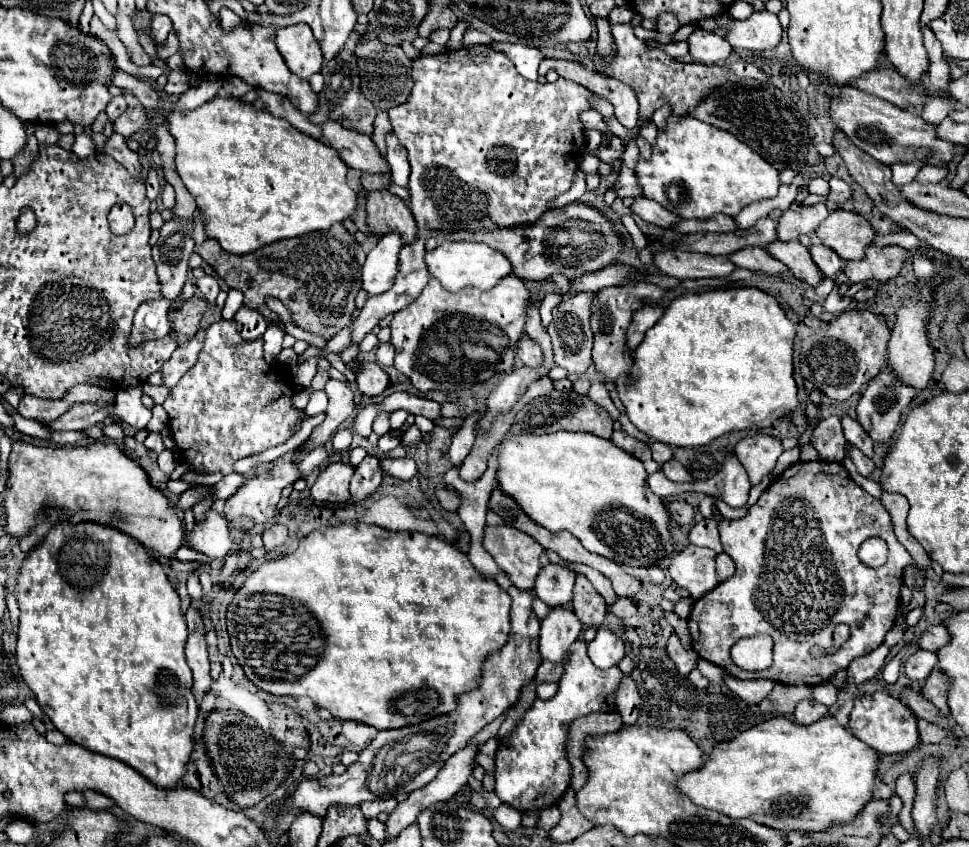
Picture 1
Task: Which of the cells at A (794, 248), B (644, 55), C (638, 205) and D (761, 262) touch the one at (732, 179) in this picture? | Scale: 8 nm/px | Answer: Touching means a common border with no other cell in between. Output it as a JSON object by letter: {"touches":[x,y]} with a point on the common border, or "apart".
{"A":"apart","B":{"touches":[680,115]},"C":{"touches":[662,206]},"D":"apart"}

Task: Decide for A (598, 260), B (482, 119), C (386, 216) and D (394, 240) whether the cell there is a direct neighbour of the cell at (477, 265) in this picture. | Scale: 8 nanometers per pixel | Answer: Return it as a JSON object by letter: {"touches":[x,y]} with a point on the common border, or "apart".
{"A":{"touches":[487,245]},"B":{"touches":[426,265]},"C":"apart","D":"apart"}

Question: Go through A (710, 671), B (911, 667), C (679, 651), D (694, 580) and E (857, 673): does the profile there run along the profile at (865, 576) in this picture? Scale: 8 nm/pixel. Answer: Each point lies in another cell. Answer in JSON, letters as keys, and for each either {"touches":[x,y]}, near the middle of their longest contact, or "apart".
{"A":{"touches":[714,664]},"B":"apart","C":{"touches":[696,653]},"D":{"touches":[706,593]},"E":{"touches":[864,654]}}

